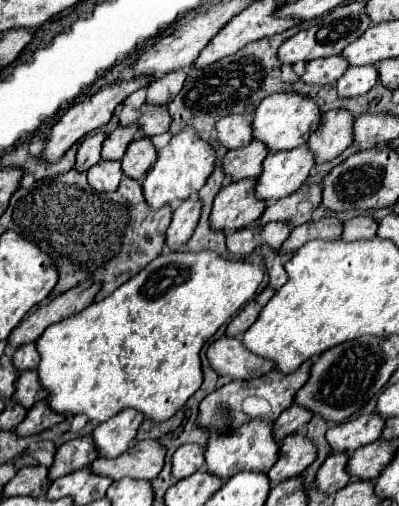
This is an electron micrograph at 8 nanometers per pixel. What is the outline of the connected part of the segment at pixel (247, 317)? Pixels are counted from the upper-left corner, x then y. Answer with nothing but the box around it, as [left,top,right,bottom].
[226,289,274,337]

